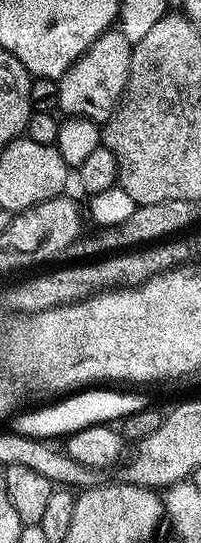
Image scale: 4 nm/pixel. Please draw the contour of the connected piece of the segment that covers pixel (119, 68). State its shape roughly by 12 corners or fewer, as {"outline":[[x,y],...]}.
{"outline":[[104,33],[57,81],[66,117],[104,122],[121,102],[133,45]]}

